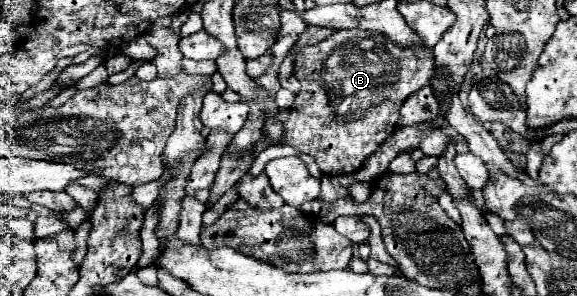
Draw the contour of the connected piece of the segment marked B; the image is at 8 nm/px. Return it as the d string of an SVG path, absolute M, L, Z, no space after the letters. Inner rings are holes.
M337 30L333 36L325 38L315 46L307 46L299 52L295 60L295 76L301 82L301 92L297 94L289 118L285 120L287 144L311 154L323 174L353 174L361 164L393 134L397 128L399 108L403 100L429 84L433 74L435 59L433 52L424 47L401 49L385 36L367 30Z

